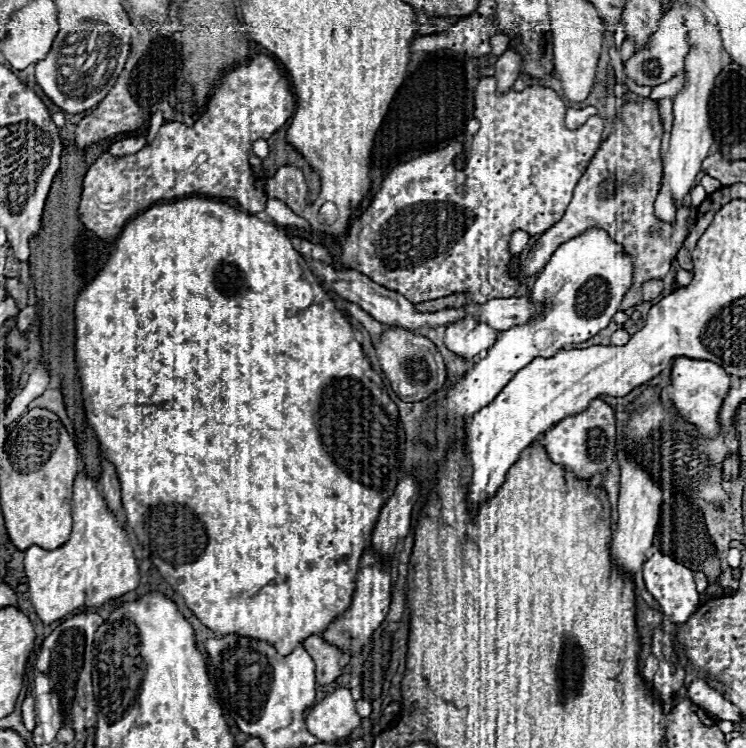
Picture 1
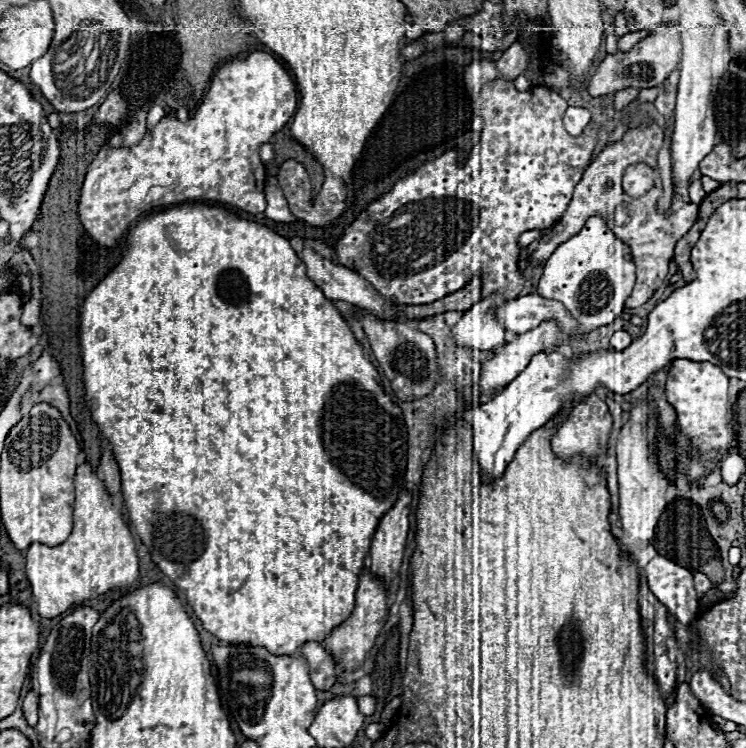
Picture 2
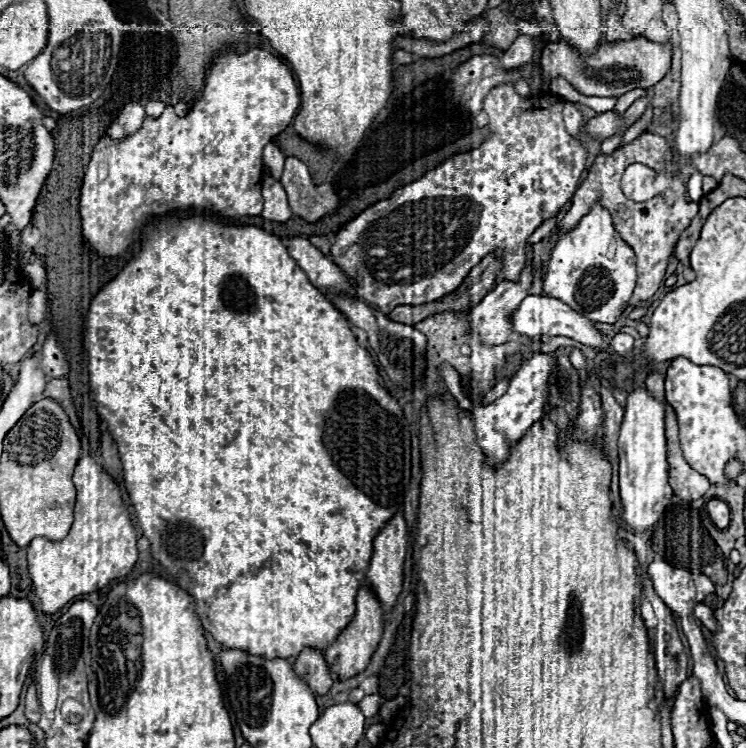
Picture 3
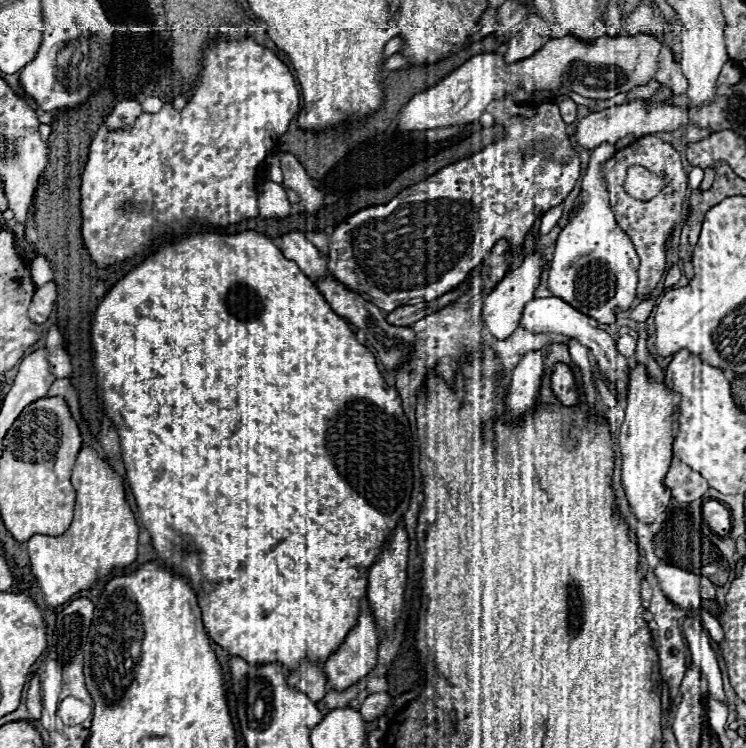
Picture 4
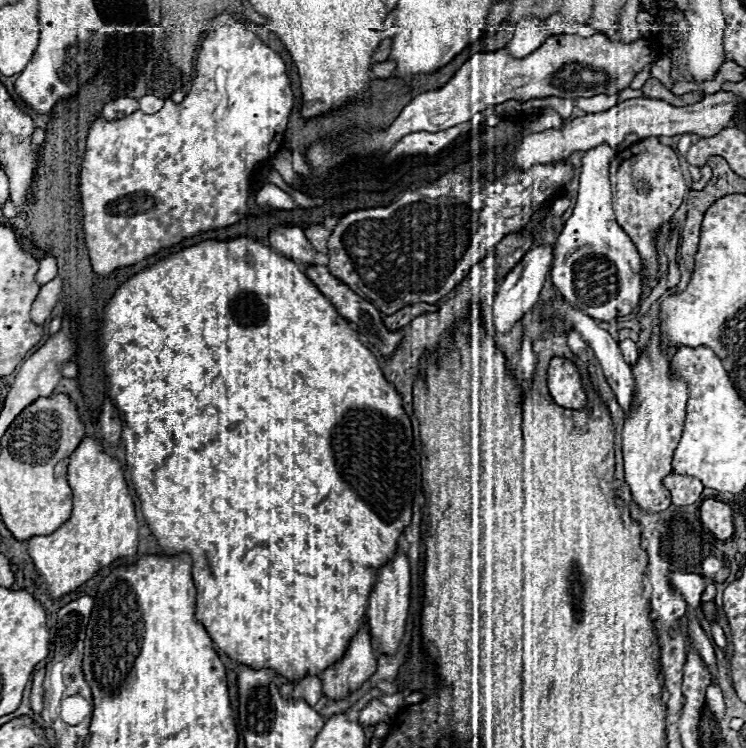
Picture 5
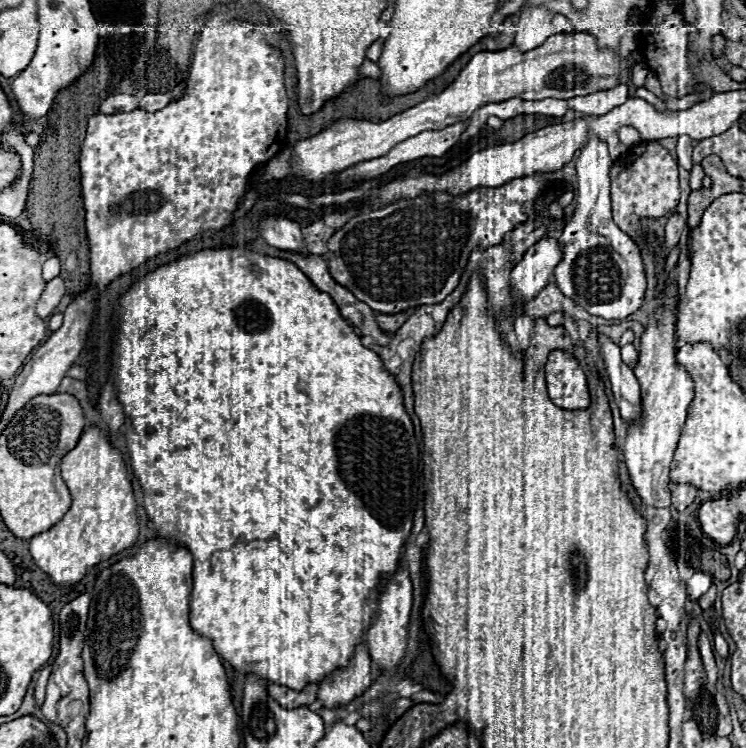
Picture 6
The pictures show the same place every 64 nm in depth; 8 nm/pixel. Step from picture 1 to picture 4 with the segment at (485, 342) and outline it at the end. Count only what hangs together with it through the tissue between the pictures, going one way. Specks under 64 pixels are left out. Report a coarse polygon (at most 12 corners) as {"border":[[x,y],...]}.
{"border":[[526,256],[488,294],[482,314],[494,338],[518,328],[544,270]]}

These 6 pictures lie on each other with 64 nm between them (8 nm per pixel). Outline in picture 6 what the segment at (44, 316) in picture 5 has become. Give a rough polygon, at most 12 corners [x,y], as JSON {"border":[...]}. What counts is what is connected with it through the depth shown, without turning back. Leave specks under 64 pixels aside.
{"border":[[60,276],[48,282],[36,314],[48,318],[64,296]]}

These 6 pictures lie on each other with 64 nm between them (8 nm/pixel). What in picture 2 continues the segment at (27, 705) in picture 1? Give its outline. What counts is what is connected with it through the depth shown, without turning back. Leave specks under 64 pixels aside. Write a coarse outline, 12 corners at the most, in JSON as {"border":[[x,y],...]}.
{"border":[[26,694],[22,708],[30,726],[38,722],[38,696]]}

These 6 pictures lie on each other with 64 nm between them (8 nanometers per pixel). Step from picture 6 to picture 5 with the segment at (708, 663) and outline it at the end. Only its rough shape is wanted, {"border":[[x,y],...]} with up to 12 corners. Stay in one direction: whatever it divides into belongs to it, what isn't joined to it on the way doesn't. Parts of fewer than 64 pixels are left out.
{"border":[[716,680],[706,688],[706,702],[712,714],[720,720],[724,700]]}

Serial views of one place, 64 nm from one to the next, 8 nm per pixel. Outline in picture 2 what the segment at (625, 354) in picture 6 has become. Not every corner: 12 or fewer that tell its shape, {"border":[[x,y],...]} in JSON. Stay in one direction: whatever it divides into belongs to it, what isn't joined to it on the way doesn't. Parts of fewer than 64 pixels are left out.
{"border":[[624,330],[614,332],[610,346],[618,352],[632,344],[632,336]]}

